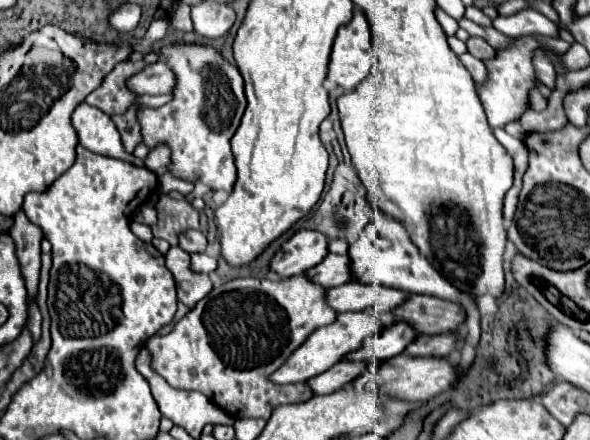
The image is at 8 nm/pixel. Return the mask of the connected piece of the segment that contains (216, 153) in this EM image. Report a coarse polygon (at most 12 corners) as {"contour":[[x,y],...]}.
{"contour":[[212,46],[162,54],[174,100],[142,108],[170,172],[230,192],[244,80]]}

